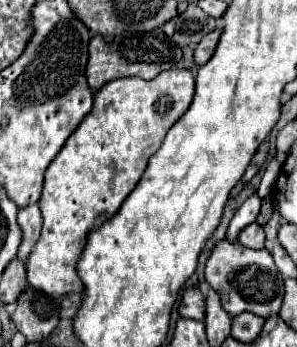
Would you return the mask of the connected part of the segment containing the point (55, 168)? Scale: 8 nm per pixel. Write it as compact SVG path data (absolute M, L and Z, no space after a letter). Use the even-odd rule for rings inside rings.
M176 67L170 71L162 71L158 77L150 81L140 77L114 79L94 95L94 109L88 113L82 125L78 125L76 133L68 137L66 145L46 171L42 197L38 201L44 217L44 227L26 265L28 283L34 289L42 289L50 295L68 295L72 291L82 291L82 281L76 273L76 259L84 247L86 235L92 229L100 227L104 221L108 221L118 211L122 201L132 193L132 189L136 187L136 183L148 167L148 159L158 151L168 129L188 111L194 97L194 89L194 73L190 69Z

